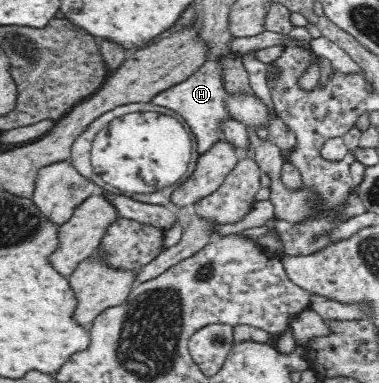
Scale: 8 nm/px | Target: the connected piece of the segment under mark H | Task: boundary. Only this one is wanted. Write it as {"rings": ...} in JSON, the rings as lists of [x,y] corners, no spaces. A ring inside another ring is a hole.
{"rings":[[[205,61],[197,70],[194,70],[185,80],[171,88],[156,94],[150,101],[155,105],[173,109],[183,116],[189,124],[197,141],[197,152],[203,154],[216,140],[224,138],[220,129],[221,119],[231,119],[228,116],[223,101],[227,91],[221,80],[221,67],[218,61]]]}

